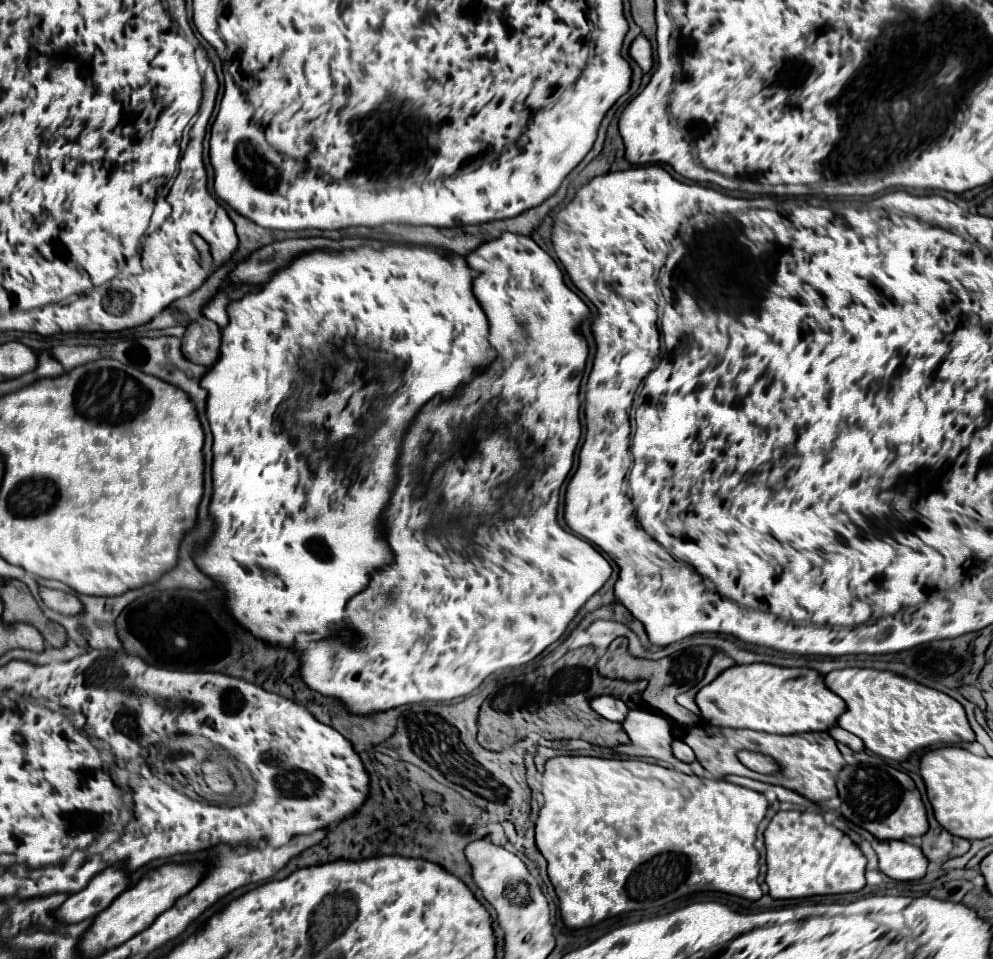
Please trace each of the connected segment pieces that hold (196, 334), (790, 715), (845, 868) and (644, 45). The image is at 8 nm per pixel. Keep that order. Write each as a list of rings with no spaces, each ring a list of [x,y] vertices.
[[[206,317],[190,323],[184,337],[182,337],[182,351],[184,355],[204,367],[212,367],[218,359],[220,349],[220,329]]]
[[[768,663],[734,665],[722,671],[696,695],[702,717],[718,727],[756,729],[766,733],[828,731],[846,711],[844,699],[824,685],[824,677],[808,667],[778,667]]]
[[[778,811],[772,817],[770,825],[766,827],[764,839],[766,839],[766,865],[768,865],[766,883],[774,899],[798,899],[798,897],[812,897],[812,895],[852,893],[852,891],[860,891],[866,885],[864,853],[846,833],[842,833],[834,825],[828,825],[820,813]]]
[[[638,35],[632,41],[632,45],[628,49],[628,55],[640,65],[640,69],[644,73],[650,71],[650,67],[652,67],[652,47],[650,47],[650,41],[644,35]]]

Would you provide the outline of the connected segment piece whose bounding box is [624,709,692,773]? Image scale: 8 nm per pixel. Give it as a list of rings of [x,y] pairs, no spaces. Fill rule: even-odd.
[[[634,709],[624,719],[624,729],[632,741],[632,755],[664,759],[670,761],[678,771],[690,773],[690,765],[684,765],[672,757],[670,743],[674,741],[674,727],[674,719],[646,709]]]

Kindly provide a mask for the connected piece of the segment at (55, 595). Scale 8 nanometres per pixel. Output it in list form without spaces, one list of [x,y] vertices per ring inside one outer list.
[[[40,585],[40,597],[50,609],[60,611],[64,615],[76,615],[82,611],[82,603],[72,593],[64,593],[60,589],[50,589]]]

